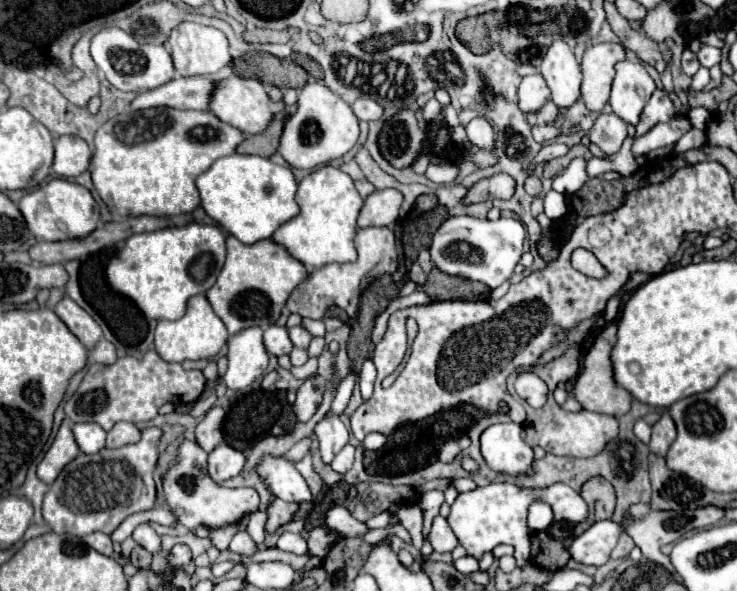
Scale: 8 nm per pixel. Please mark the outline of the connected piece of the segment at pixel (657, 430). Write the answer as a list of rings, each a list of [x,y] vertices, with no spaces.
[[[668,412],[662,414],[662,418],[652,426],[652,440],[648,444],[650,452],[658,454],[658,456],[666,456],[670,444],[674,442],[676,438],[676,426],[674,426],[674,420],[670,418]]]

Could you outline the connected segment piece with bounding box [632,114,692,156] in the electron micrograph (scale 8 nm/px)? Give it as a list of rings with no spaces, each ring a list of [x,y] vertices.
[[[678,114],[670,122],[656,124],[650,132],[646,132],[642,138],[638,138],[632,146],[632,152],[636,156],[646,156],[650,150],[664,148],[664,146],[670,146],[670,144],[678,142],[678,138],[682,134],[686,134],[690,128],[692,126],[690,126],[688,118],[684,114]]]

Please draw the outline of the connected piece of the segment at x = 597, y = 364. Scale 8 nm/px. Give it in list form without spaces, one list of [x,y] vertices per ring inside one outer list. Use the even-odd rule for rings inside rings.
[[[608,322],[598,332],[598,336],[592,342],[592,346],[588,348],[588,352],[582,358],[582,370],[576,376],[576,382],[574,382],[574,388],[572,388],[572,396],[580,402],[580,406],[584,410],[602,412],[602,414],[610,414],[610,416],[622,416],[624,412],[630,410],[632,396],[624,388],[616,386],[616,382],[614,382],[612,362],[610,362],[610,350],[612,350],[614,342],[616,342],[616,324],[614,322]],[[602,336],[608,336],[608,340],[602,338]]]

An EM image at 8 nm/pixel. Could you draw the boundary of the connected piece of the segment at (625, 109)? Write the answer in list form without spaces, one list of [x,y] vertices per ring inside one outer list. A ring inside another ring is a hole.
[[[622,60],[620,64],[616,64],[616,76],[612,80],[608,104],[624,122],[638,124],[640,112],[654,90],[656,82],[640,62]]]

